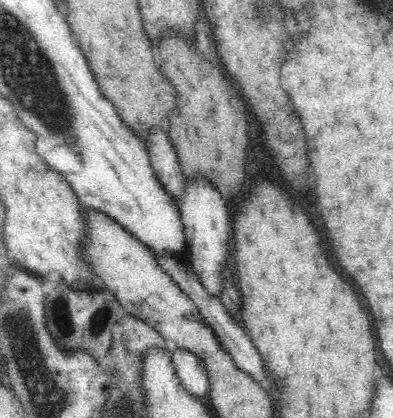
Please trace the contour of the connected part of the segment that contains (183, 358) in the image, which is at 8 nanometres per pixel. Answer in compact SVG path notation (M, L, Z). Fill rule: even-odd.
M180 347L172 351L171 359L176 376L186 391L198 399L206 396L210 390L206 363L196 353Z

